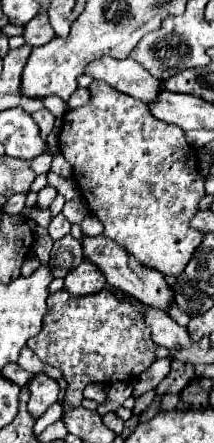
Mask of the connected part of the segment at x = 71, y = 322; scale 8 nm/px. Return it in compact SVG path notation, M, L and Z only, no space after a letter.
M107 288L91 296L73 296L67 290L55 292L47 298L49 314L43 328L35 338L27 340L27 346L47 364L59 368L67 382L64 409L77 407L83 400L87 384L113 384L129 382L145 372L155 360L155 344L151 342L149 326L139 310L131 302L123 302Z

